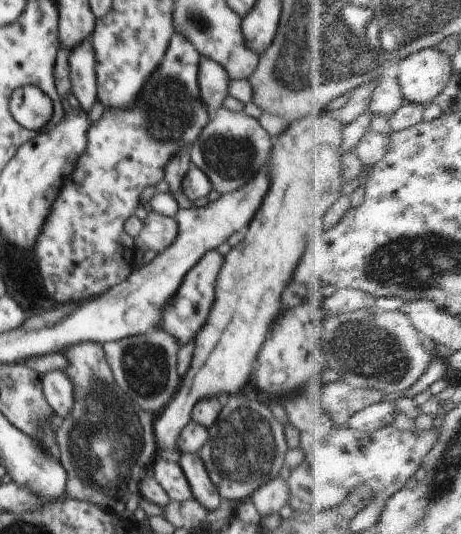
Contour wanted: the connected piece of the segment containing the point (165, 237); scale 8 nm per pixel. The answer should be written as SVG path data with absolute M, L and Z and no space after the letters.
M152 211L143 220L143 224L140 233L133 239L136 250L141 249L144 252L154 250L158 254L174 243L177 236L177 223L173 217L166 217Z

